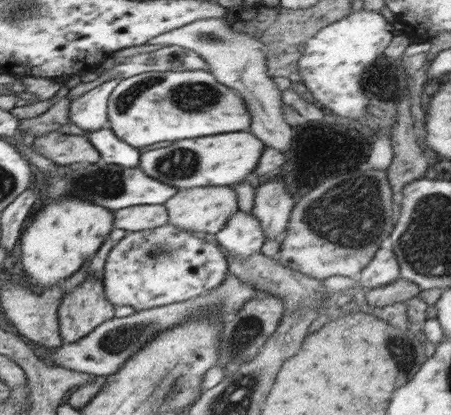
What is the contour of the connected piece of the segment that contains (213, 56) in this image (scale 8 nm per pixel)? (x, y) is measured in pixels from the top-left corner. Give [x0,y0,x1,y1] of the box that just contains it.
[148,17,293,155]

